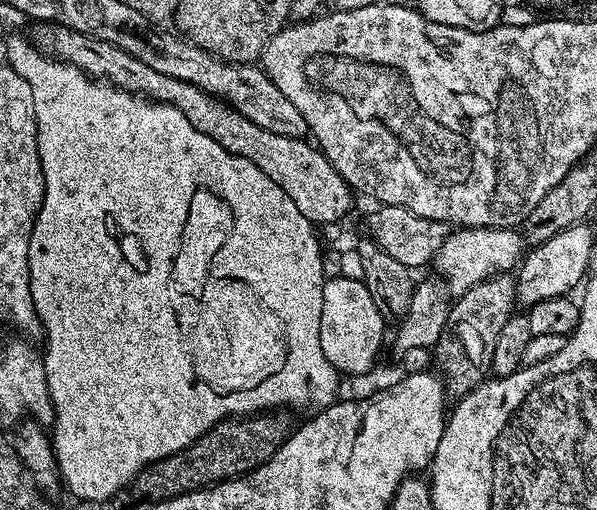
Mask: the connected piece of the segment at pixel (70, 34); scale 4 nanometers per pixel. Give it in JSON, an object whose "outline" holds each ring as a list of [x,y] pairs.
{"outline":[[[41,22],[34,28],[37,29],[34,30],[33,36],[31,35],[32,43],[46,56],[75,66],[83,74],[87,74],[91,80],[100,80],[115,88],[122,88],[125,92],[133,92],[147,100],[155,100],[159,104],[175,106],[175,110],[183,113],[187,122],[191,122],[191,126],[195,126],[195,130],[199,130],[203,134],[207,134],[207,138],[219,142],[219,146],[223,146],[223,150],[227,150],[239,158],[247,158],[247,162],[259,166],[259,170],[263,170],[263,174],[267,174],[267,178],[271,178],[271,182],[275,182],[275,186],[279,186],[283,190],[283,194],[287,194],[287,198],[291,198],[291,202],[295,202],[299,214],[303,214],[303,218],[310,220],[313,225],[333,224],[336,220],[343,219],[352,210],[354,189],[350,188],[349,183],[341,177],[339,170],[335,170],[335,166],[326,158],[325,153],[310,143],[308,139],[283,138],[283,134],[271,134],[271,130],[263,130],[263,126],[255,126],[255,122],[251,122],[251,118],[243,118],[243,114],[239,114],[235,109],[218,100],[216,96],[209,95],[199,86],[188,84],[179,78],[167,78],[167,74],[159,74],[155,70],[151,70],[151,66],[139,62],[139,58],[127,54],[127,50],[123,50],[111,42],[103,42],[91,38],[87,34],[79,34],[74,28],[68,28],[62,24]]]}

